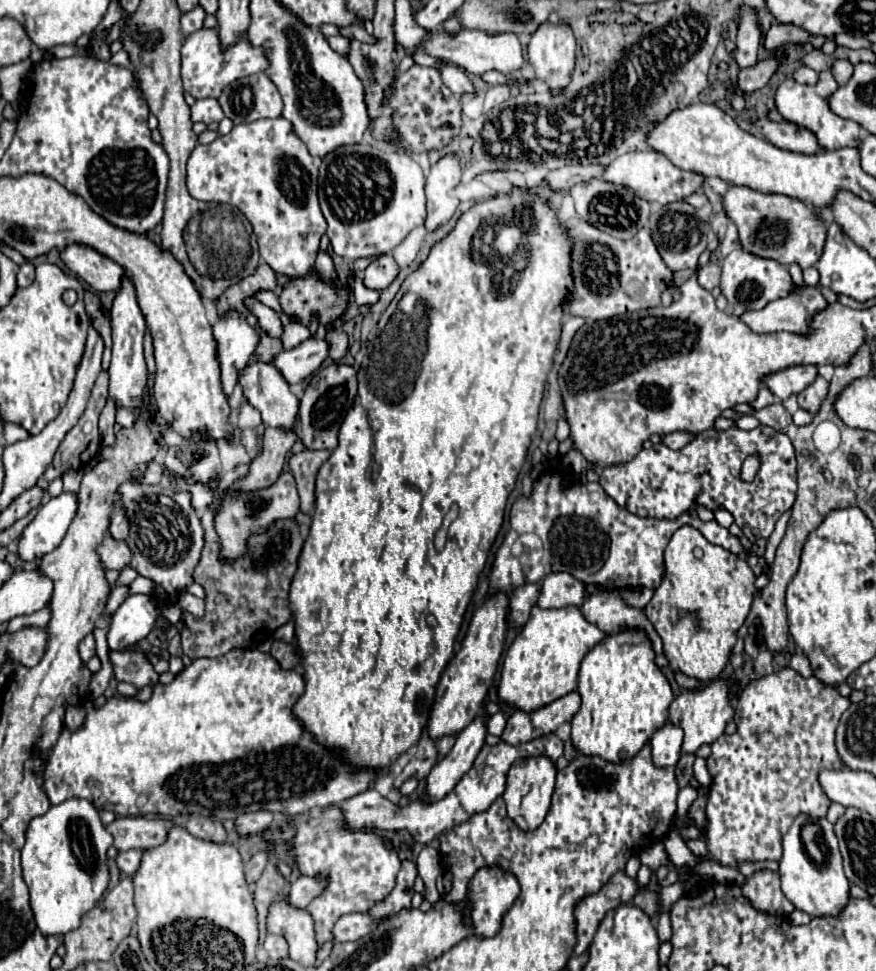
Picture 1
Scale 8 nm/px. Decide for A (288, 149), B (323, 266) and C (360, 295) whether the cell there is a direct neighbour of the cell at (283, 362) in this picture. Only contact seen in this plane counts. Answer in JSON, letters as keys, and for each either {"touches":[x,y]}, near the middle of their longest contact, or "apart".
{"A":"apart","B":"apart","C":"apart"}

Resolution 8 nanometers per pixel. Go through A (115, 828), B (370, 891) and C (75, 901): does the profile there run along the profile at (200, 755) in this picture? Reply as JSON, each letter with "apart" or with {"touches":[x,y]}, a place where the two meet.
{"A":{"touches":[146,816]},"B":{"touches":[328,806]},"C":{"touches":[75,797]}}

